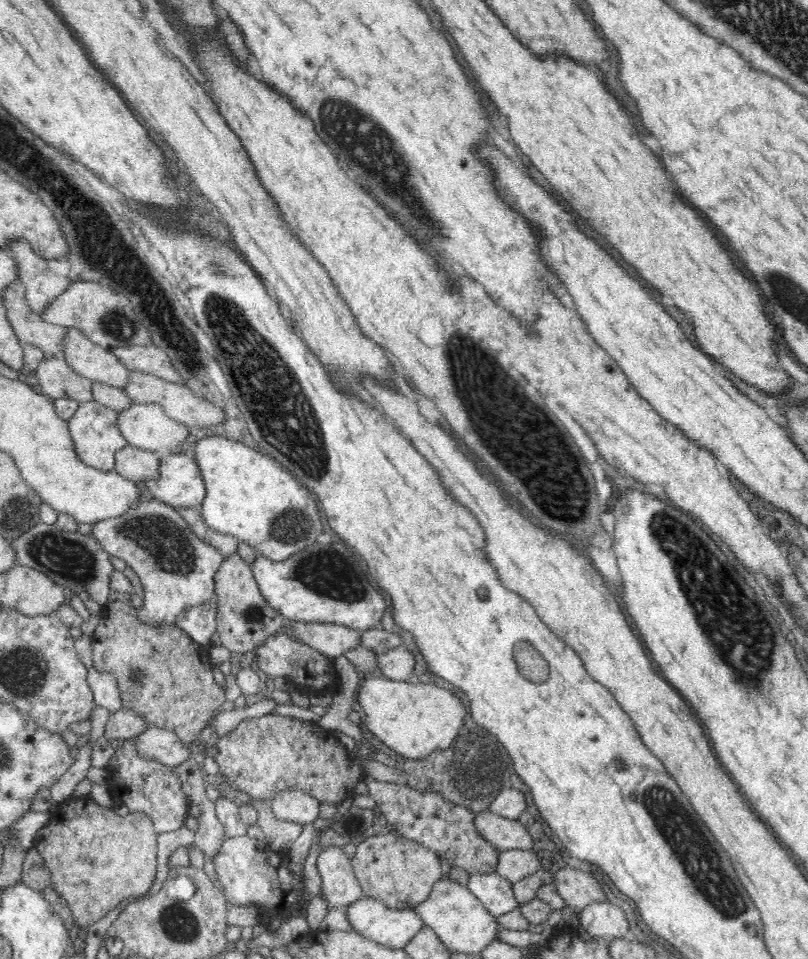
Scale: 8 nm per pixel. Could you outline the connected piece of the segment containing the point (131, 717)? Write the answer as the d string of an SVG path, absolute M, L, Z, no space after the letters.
M118 709L110 714L103 738L111 743L119 744L127 739L132 739L149 726L150 722L146 722L137 712Z

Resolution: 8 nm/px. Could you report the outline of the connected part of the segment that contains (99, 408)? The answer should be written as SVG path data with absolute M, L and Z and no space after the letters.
M92 400L80 404L76 412L67 419L73 450L86 466L104 472L115 470L115 454L129 446L125 438L121 436L117 425L114 424L116 417L116 410Z

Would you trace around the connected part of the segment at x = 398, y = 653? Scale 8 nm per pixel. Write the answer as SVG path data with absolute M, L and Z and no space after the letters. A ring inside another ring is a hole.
M404 646L377 654L377 656L376 665L378 665L380 676L398 682L415 681L413 674L415 658Z

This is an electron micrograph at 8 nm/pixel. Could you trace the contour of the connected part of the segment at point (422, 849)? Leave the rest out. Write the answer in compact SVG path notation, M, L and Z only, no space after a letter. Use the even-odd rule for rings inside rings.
M394 832L365 835L350 859L363 894L396 910L412 909L428 898L434 883L442 878L440 861L433 850Z

